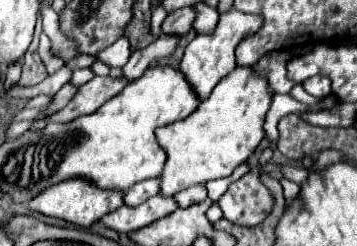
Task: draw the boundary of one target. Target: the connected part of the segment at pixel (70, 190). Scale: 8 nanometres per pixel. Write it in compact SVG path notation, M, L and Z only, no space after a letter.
M70 178L70 180L54 184L52 188L46 188L38 196L34 196L28 202L28 208L32 212L40 212L40 214L46 214L46 216L62 218L62 220L72 222L76 226L88 228L90 224L100 220L104 214L114 212L122 204L124 204L124 192L122 190L106 190L106 188L98 188L96 184L92 184L86 178Z

